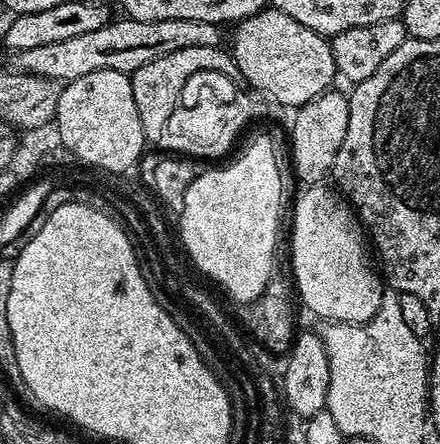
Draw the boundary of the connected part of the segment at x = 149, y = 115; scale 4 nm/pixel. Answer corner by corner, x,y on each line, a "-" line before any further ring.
194,45
194,49
177,49
175,53
166,53
166,57
158,57
158,61
150,61
150,65
142,65
137,71
131,72
138,117
149,140
159,140
163,136
166,121
170,121
170,113
174,113
174,109
181,106
180,94
183,86
194,77
194,73
201,73
203,70
217,70
237,81
244,79
242,69
238,69
231,50
223,46

